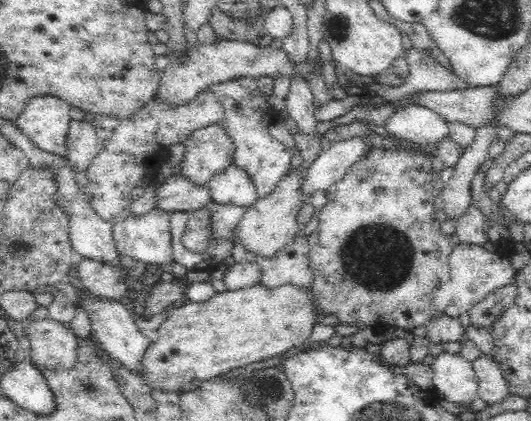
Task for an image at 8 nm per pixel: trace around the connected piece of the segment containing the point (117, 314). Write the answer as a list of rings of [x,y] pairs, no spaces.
[[[78,291],[82,308],[90,317],[92,336],[104,347],[105,352],[124,369],[137,376],[142,376],[144,369],[144,353],[153,345],[154,336],[151,333],[140,332],[134,315],[119,301],[98,300],[90,294]]]

